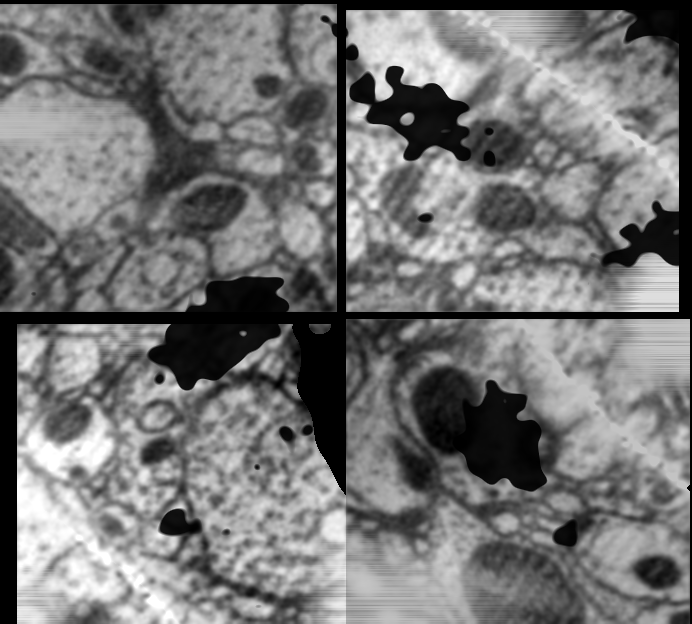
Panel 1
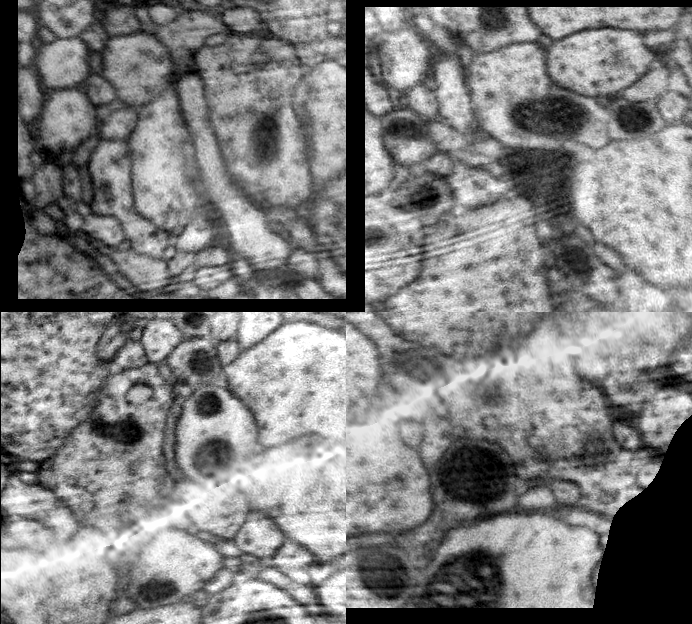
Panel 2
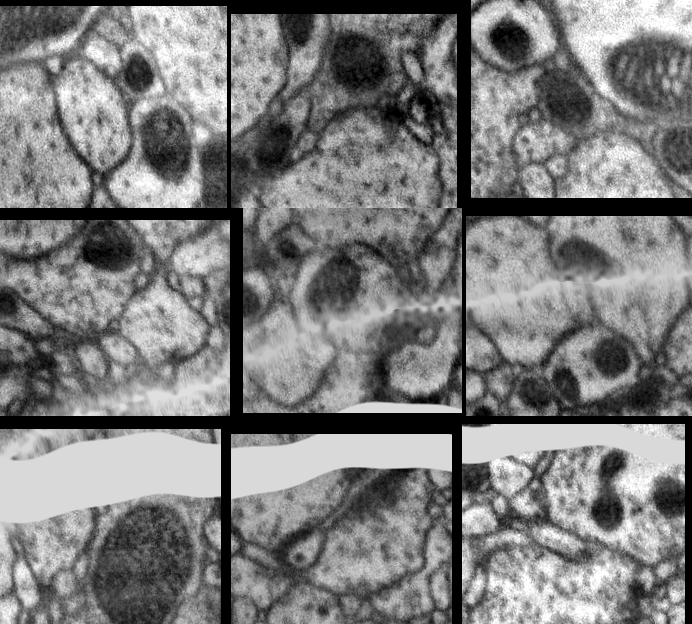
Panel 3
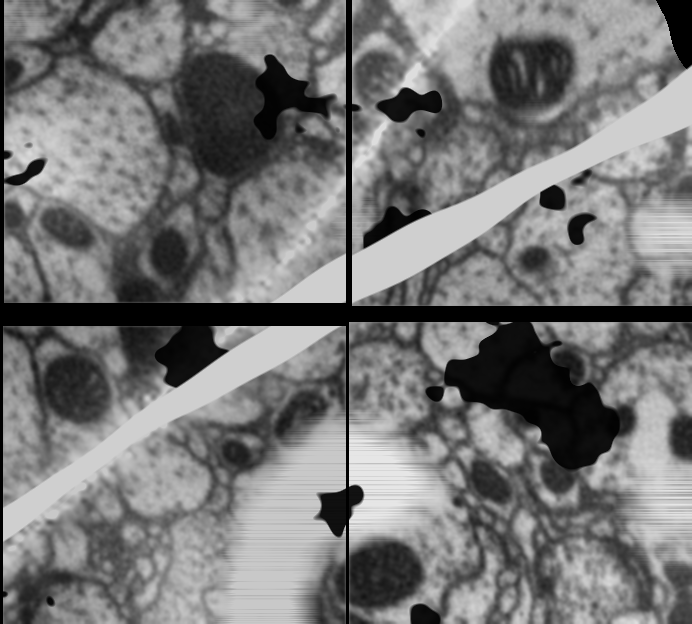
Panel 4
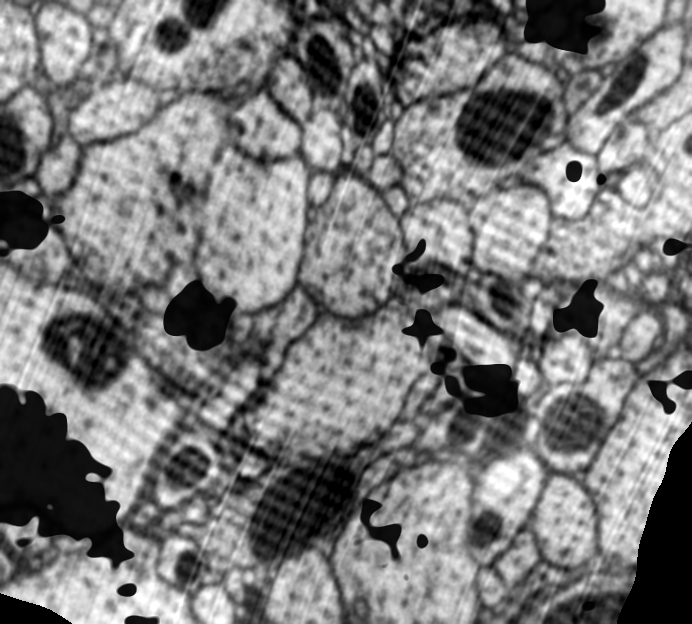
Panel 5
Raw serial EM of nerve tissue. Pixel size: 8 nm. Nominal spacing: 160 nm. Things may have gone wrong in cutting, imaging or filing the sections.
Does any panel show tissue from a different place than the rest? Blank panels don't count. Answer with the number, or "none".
none

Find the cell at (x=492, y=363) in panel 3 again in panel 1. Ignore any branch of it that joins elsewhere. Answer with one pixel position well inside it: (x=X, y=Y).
(x=76, y=592)

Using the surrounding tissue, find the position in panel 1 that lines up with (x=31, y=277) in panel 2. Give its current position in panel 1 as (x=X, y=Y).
(x=330, y=557)

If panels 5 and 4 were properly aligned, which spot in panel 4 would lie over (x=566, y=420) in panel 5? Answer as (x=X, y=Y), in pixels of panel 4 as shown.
(x=89, y=385)

